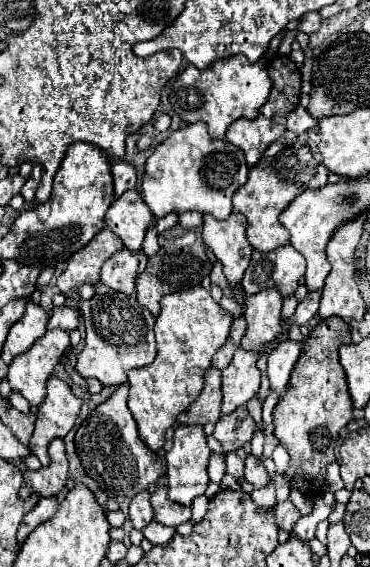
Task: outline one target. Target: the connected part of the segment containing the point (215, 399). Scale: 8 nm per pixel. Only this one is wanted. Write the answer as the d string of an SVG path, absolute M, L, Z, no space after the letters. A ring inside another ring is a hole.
M214 367L206 369L204 375L204 389L200 397L178 415L178 421L184 425L206 425L206 423L216 423L220 419L220 405L222 405L222 393L220 393L220 381L222 373Z

